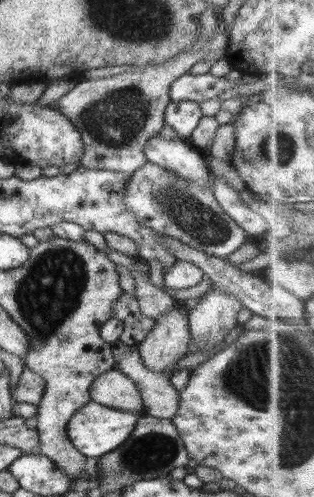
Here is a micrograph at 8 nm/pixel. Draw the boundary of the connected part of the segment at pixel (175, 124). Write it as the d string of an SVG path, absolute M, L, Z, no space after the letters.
M191 100L172 101L164 111L165 124L171 126L176 134L185 140L199 125L199 120L202 117L203 112L199 103Z

